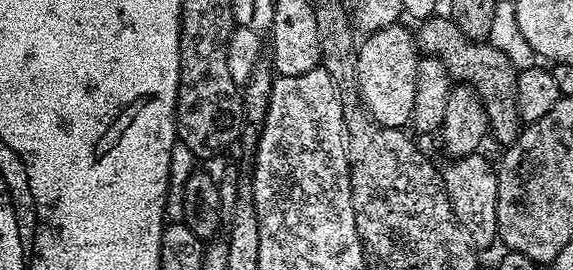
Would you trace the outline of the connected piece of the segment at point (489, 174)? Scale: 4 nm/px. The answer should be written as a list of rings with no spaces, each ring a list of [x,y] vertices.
[[[480,151],[470,156],[458,156],[448,161],[446,168],[440,169],[441,180],[445,184],[445,193],[451,202],[451,210],[463,226],[467,238],[471,238],[473,247],[478,250],[489,248],[498,243],[499,230],[499,182],[494,161],[481,156]]]

